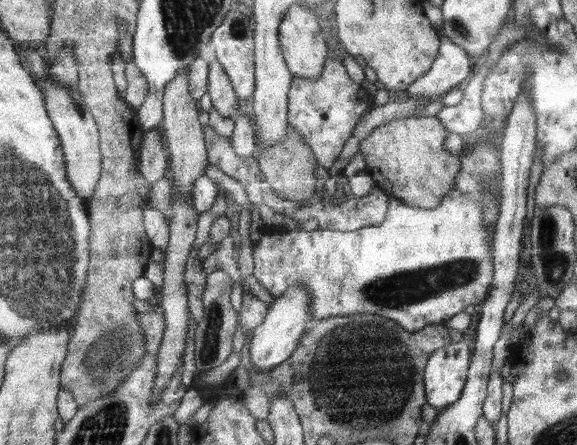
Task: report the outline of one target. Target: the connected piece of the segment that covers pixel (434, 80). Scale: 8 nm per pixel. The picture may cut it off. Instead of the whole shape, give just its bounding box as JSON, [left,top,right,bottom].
[407,34,471,100]

